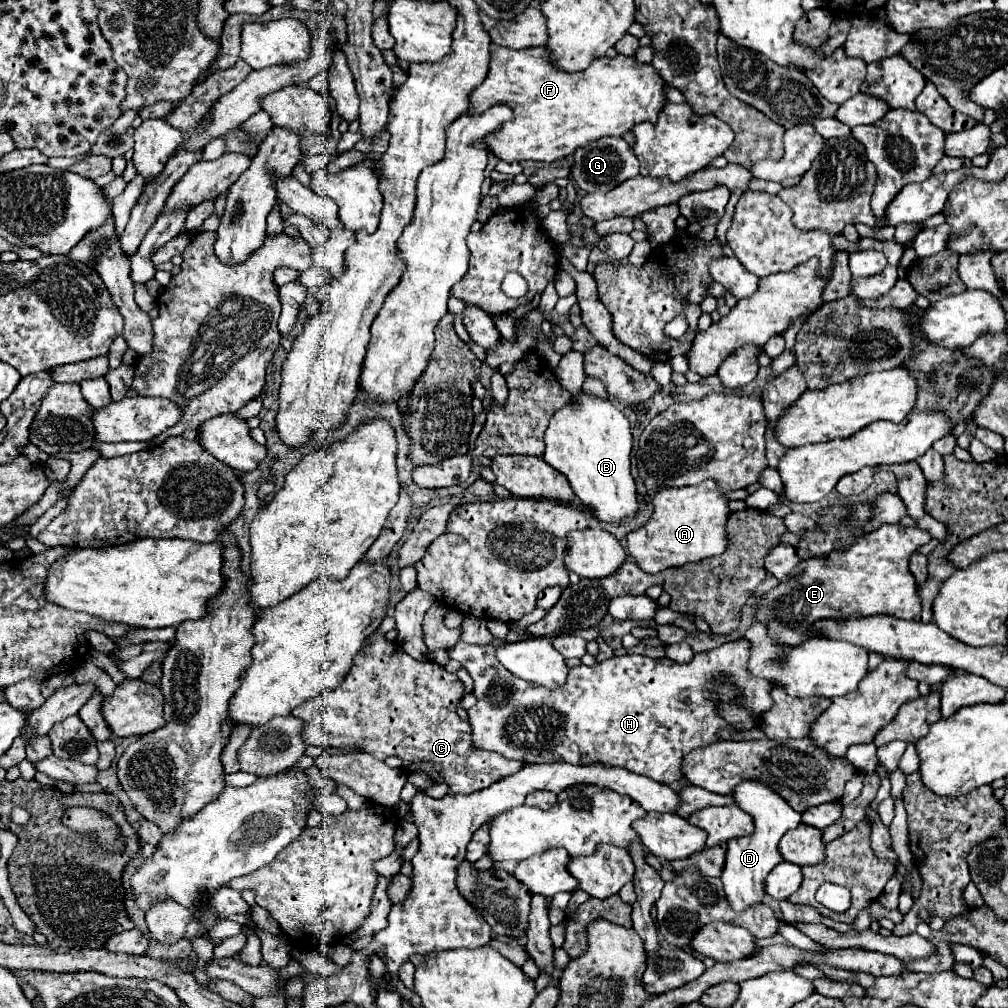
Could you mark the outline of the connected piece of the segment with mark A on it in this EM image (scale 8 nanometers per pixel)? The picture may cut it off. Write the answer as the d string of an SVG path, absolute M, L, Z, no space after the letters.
M707 480L699 486L665 488L653 498L655 514L639 530L627 534L627 550L643 572L657 574L669 566L683 566L687 562L701 562L705 558L719 556L725 552L729 500L715 480Z

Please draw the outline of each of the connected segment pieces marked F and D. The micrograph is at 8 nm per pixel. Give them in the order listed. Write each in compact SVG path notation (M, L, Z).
M493 46L487 78L473 90L469 108L483 112L495 102L513 108L515 118L485 138L487 148L501 160L555 162L603 136L623 136L635 124L655 122L663 104L667 104L667 88L655 68L639 64L635 56L603 56L581 72L563 72L553 64L545 46L523 50Z
M761 782L739 784L733 792L733 798L739 808L743 808L747 814L753 816L755 832L745 838L735 838L727 844L727 860L721 874L721 882L725 886L727 904L731 904L735 912L745 912L747 908L763 902L765 878L779 862L783 862L783 856L779 856L779 840L787 830L797 828L801 824L801 814Z

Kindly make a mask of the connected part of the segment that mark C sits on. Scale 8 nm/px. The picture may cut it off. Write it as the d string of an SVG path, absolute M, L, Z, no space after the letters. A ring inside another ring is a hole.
M373 634L371 642L371 646L355 656L351 672L343 678L339 688L323 696L315 696L315 700L305 700L299 708L295 708L295 712L291 712L293 716L305 720L303 738L307 740L307 744L315 744L321 748L359 746L379 760L387 756L399 756L403 760L405 772L425 772L435 782L449 784L453 794L471 794L483 790L497 780L519 772L519 768L525 766L525 762L471 748L471 726L457 716L457 702L465 692L465 686L457 678L457 674L449 674L443 666L431 660L413 660L401 646L397 646L395 642L387 642L383 634Z

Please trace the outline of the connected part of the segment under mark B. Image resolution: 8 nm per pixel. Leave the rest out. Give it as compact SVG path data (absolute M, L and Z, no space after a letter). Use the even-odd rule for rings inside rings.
M583 392L551 418L541 460L567 476L573 492L597 522L625 524L641 512L635 478L631 474L631 448L633 434L629 420L611 402L591 398Z

